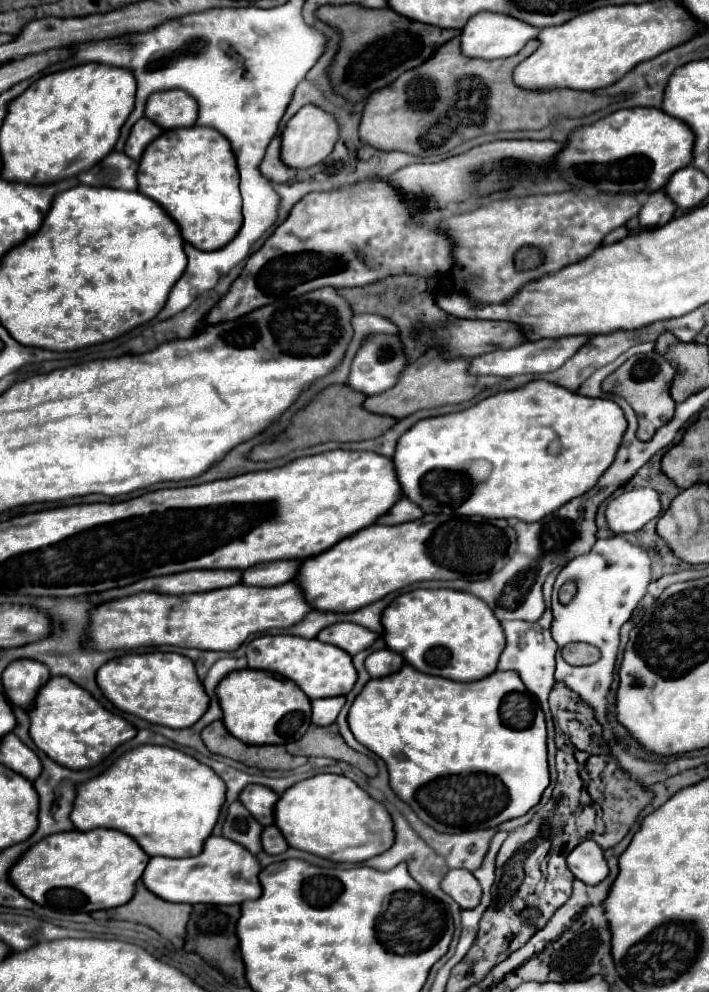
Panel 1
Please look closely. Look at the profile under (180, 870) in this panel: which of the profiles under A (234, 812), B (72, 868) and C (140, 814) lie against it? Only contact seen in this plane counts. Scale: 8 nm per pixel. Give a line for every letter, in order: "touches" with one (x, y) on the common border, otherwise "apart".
A: touches (239, 844)
B: touches (144, 868)
C: touches (185, 856)

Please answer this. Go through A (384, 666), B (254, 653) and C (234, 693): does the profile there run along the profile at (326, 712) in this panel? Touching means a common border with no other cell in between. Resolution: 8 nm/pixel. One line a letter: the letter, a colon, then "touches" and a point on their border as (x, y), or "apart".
A: apart
B: touches (327, 696)
C: touches (311, 712)

